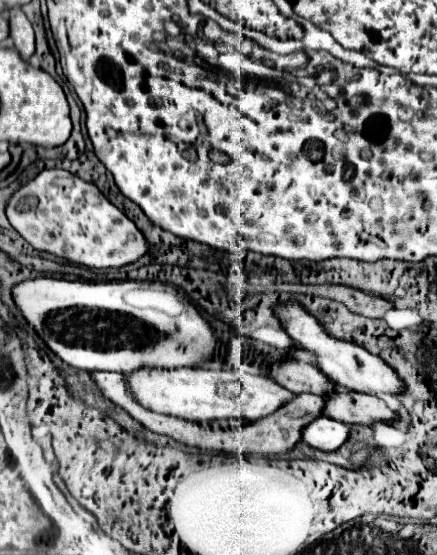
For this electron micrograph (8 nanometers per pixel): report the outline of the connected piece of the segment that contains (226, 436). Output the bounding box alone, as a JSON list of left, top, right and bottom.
[90,372,324,456]

